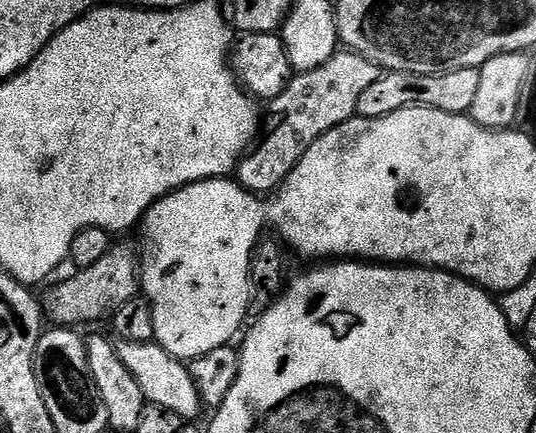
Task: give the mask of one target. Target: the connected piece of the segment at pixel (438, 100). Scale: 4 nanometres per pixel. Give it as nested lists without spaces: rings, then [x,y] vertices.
[[[479,68],[457,69],[440,75],[414,75],[392,71],[380,74],[369,89],[357,101],[356,116],[360,119],[380,119],[389,113],[397,113],[397,109],[406,107],[428,107],[441,109],[445,113],[466,115],[471,110],[473,100],[477,98],[477,84],[481,81]]]

